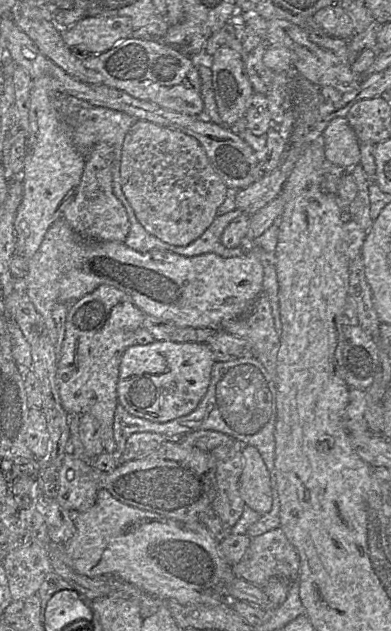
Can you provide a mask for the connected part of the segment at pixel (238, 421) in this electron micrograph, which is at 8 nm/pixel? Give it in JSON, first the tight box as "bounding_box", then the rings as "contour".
{"bounding_box":[114,357,280,537],"contour":[[[243,357],[226,362],[215,362],[208,390],[197,408],[190,414],[175,420],[158,423],[136,417],[119,403],[114,414],[114,441],[117,455],[121,458],[127,439],[134,433],[151,432],[164,436],[189,434],[200,430],[218,431],[237,441],[254,446],[260,452],[270,473],[272,508],[253,523],[246,535],[258,537],[265,532],[280,528],[280,501],[275,475],[275,423],[276,423],[276,384],[264,365],[255,357]]]}

